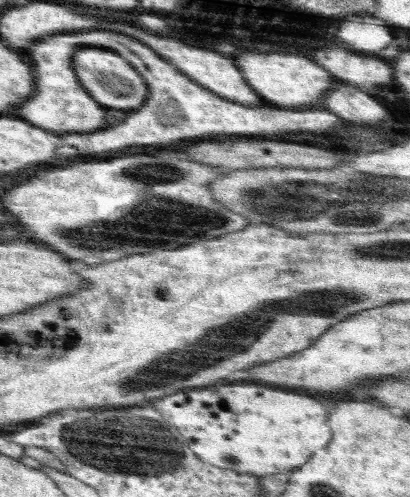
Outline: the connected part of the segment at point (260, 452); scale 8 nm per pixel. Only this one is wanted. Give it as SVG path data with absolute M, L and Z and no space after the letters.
M262 384L182 390L180 394L176 392L152 401L152 408L190 440L190 450L202 462L259 477L284 474L302 466L332 438L332 430L326 424L330 412L318 400Z

